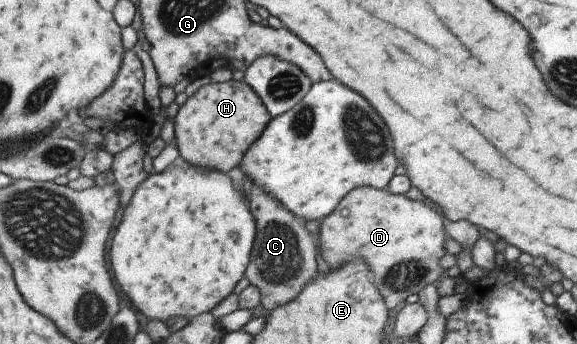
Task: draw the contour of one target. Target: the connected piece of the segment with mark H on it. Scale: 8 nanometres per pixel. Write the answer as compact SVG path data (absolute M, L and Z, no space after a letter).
M230 79L227 82L203 85L187 97L173 117L173 141L178 149L178 160L186 161L194 167L206 167L226 173L238 165L247 147L262 133L270 118L261 99L243 81Z

